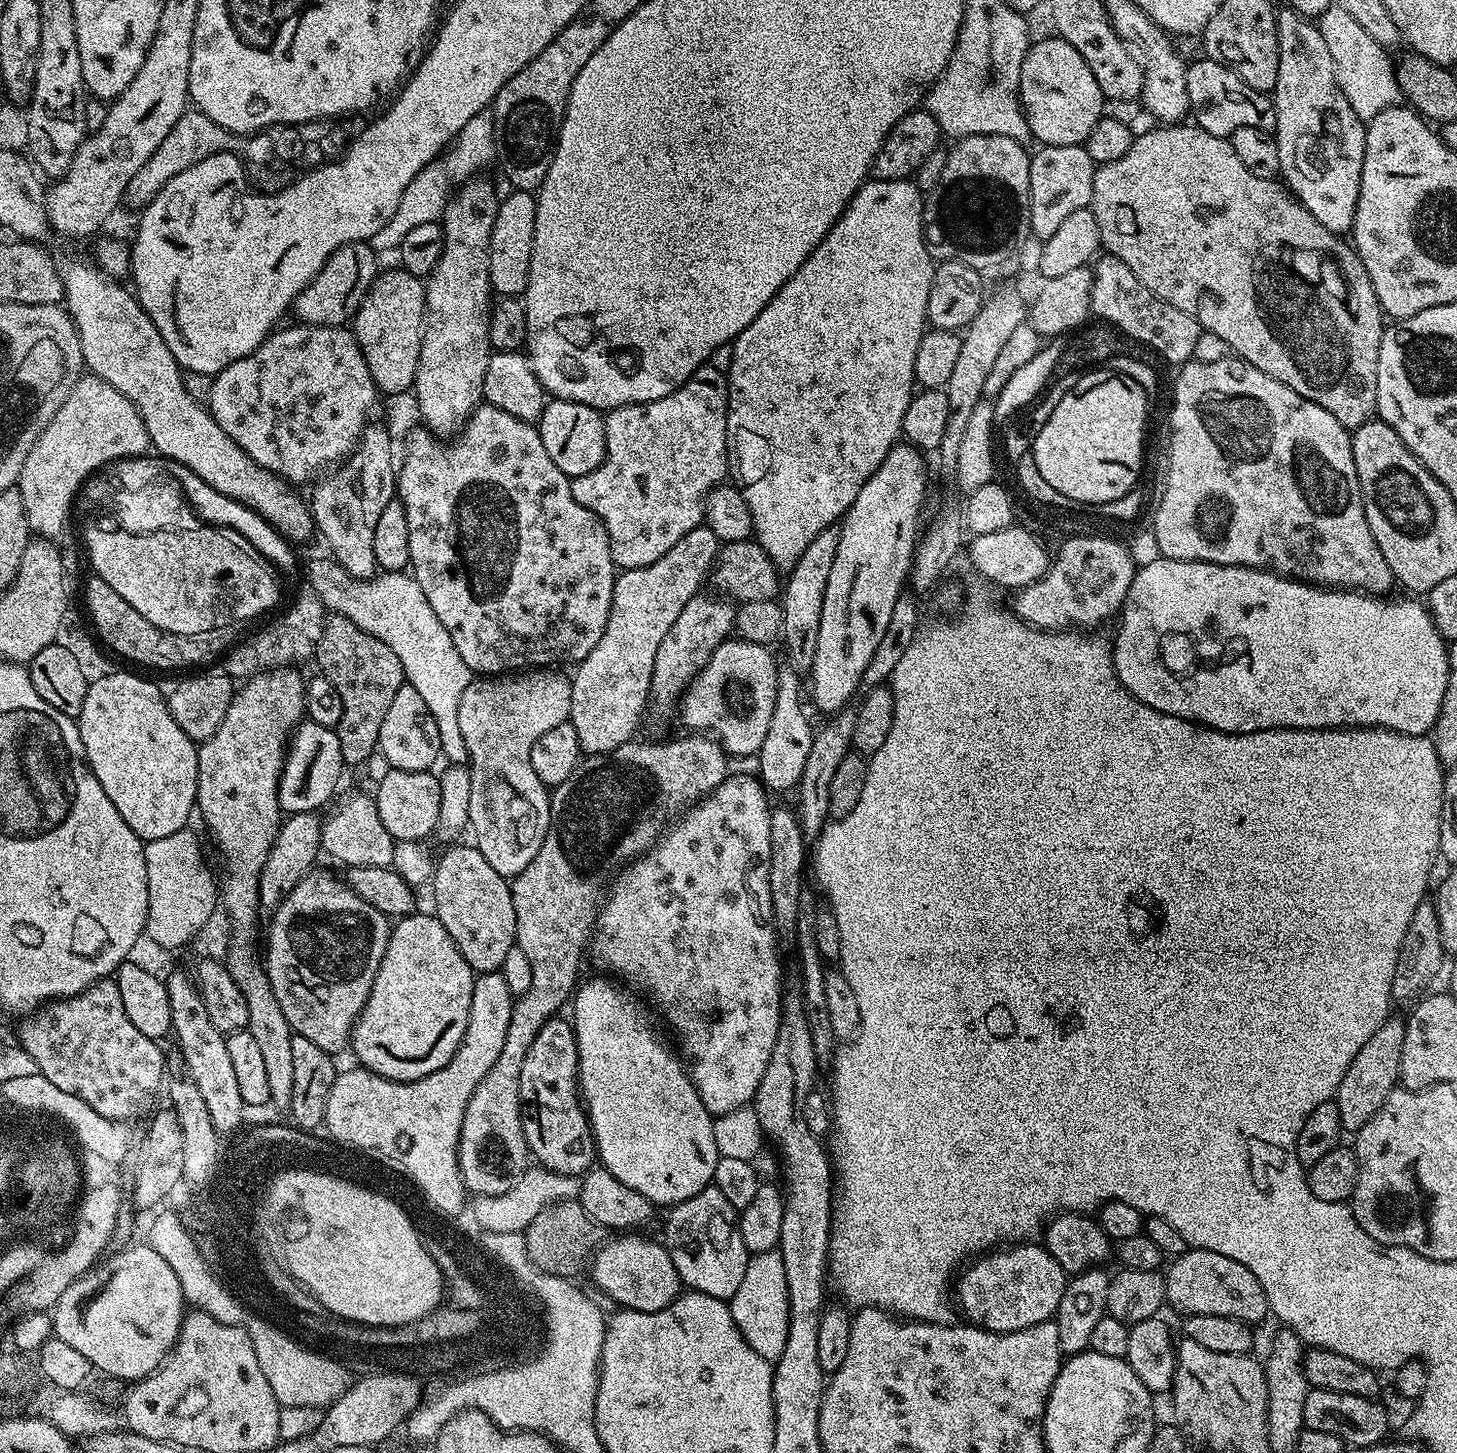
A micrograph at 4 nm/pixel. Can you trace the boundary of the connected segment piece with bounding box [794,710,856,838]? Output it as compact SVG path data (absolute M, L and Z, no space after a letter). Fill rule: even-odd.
M841 710L829 715L824 725L815 729L810 746L810 755L804 760L802 778L795 793L796 804L794 811L797 820L800 822L800 829L805 837L815 838L819 836L825 824L829 823L830 817L830 782L834 779L835 772L842 758L846 758L852 748L852 735L854 734L855 711Z

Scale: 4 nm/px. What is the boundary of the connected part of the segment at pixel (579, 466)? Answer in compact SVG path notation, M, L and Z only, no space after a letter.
M549 399L544 405L544 412L538 421L542 446L546 446L546 454L562 474L575 478L582 474L590 474L604 461L606 450L606 434L604 433L604 416L601 409L591 408L582 402Z

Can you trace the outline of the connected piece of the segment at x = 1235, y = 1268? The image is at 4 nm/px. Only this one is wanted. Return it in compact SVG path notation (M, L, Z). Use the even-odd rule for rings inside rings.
M1192 1248L1175 1257L1167 1268L1164 1294L1167 1303L1173 1304L1180 1314L1218 1314L1222 1318L1241 1320L1249 1326L1256 1326L1264 1315L1269 1315L1268 1299L1258 1278L1254 1278L1242 1262L1234 1262L1234 1258L1226 1258L1226 1254Z

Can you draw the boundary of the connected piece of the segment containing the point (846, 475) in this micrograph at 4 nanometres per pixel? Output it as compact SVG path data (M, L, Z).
M869 179L854 194L854 198L844 207L844 213L836 219L836 224L826 234L826 238L798 266L795 274L788 279L770 298L770 302L732 341L732 363L727 375L730 377L730 399L728 401L728 446L734 461L734 472L740 475L739 483L746 502L750 506L754 539L766 550L766 554L781 570L791 570L802 558L806 546L822 534L822 530L833 527L850 510L858 490L882 466L886 454L901 439L906 406L910 406L914 395L916 375L914 358L918 358L918 346L929 327L928 295L932 285L934 261L924 240L924 206L926 200L911 179L877 180Z

